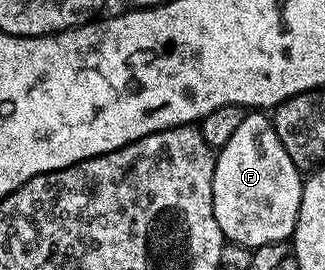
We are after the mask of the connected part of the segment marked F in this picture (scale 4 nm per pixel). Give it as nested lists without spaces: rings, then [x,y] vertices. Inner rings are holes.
[[[260,110],[245,114],[242,126],[238,126],[230,142],[219,149],[214,166],[214,218],[218,218],[225,241],[254,249],[270,242],[288,240],[298,218],[301,183],[301,169],[296,168],[290,154],[286,154],[286,146],[282,146],[271,119]]]

